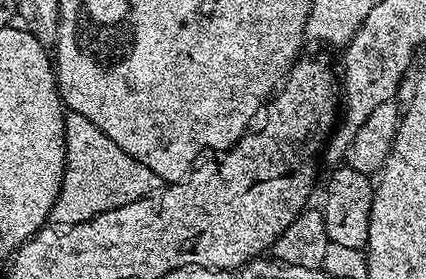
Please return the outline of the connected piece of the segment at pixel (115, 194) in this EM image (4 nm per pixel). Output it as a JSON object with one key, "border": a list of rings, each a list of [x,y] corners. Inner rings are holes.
{"border":[[[67,113],[64,120],[64,140],[66,141],[66,163],[64,176],[60,184],[60,192],[56,196],[56,204],[50,213],[50,222],[59,227],[75,226],[83,218],[100,216],[100,212],[108,212],[112,208],[120,208],[124,204],[132,204],[132,200],[140,200],[145,194],[152,194],[159,189],[160,180],[152,168],[144,168],[120,144],[112,144],[88,116]]]}

